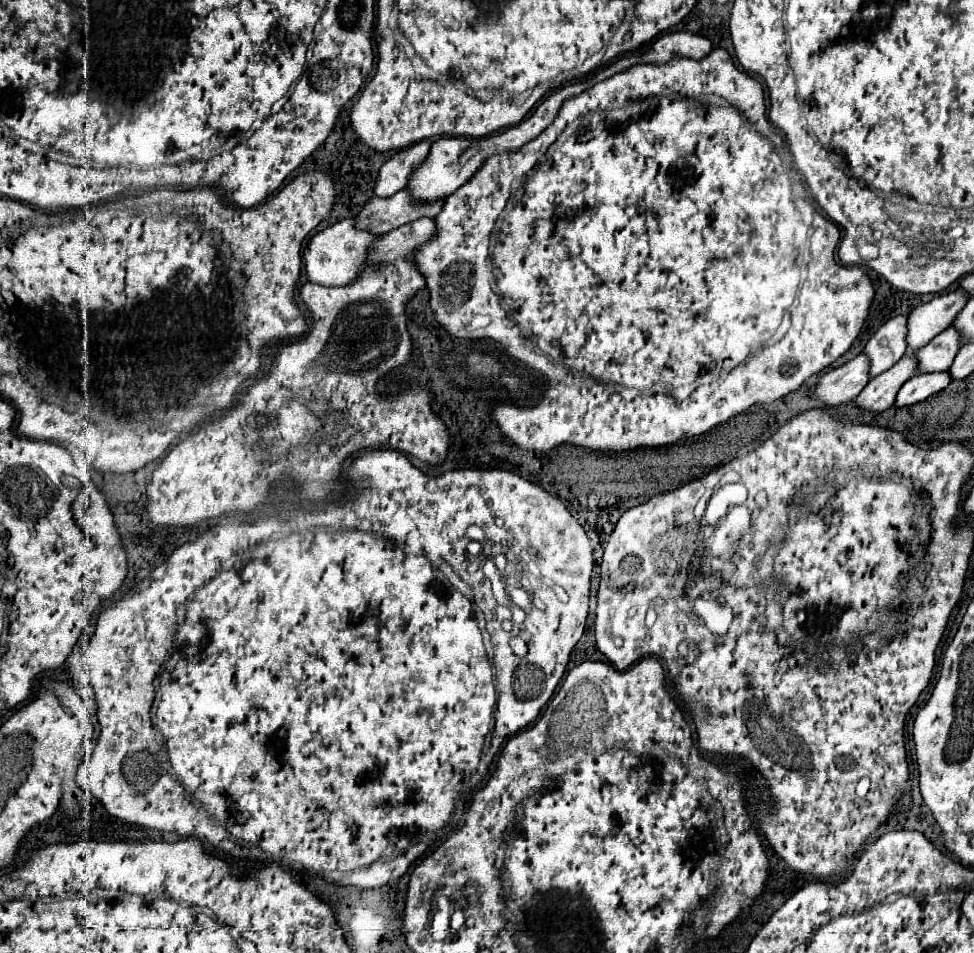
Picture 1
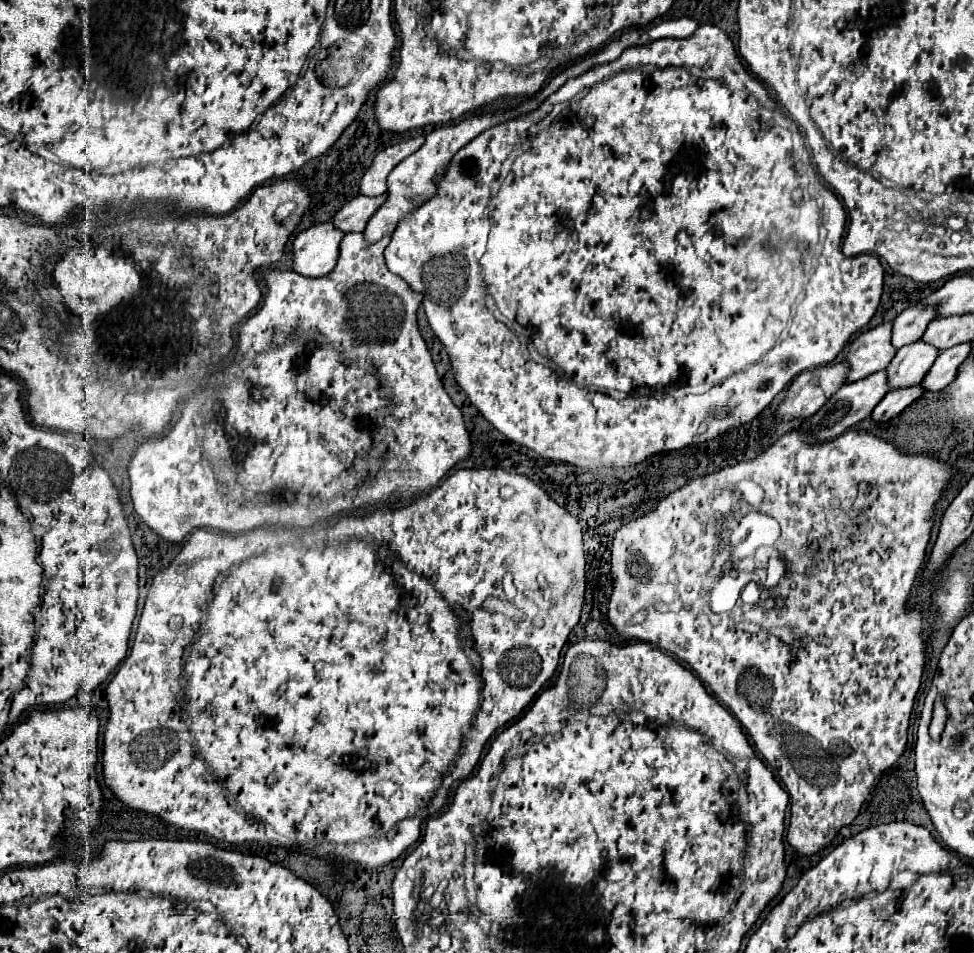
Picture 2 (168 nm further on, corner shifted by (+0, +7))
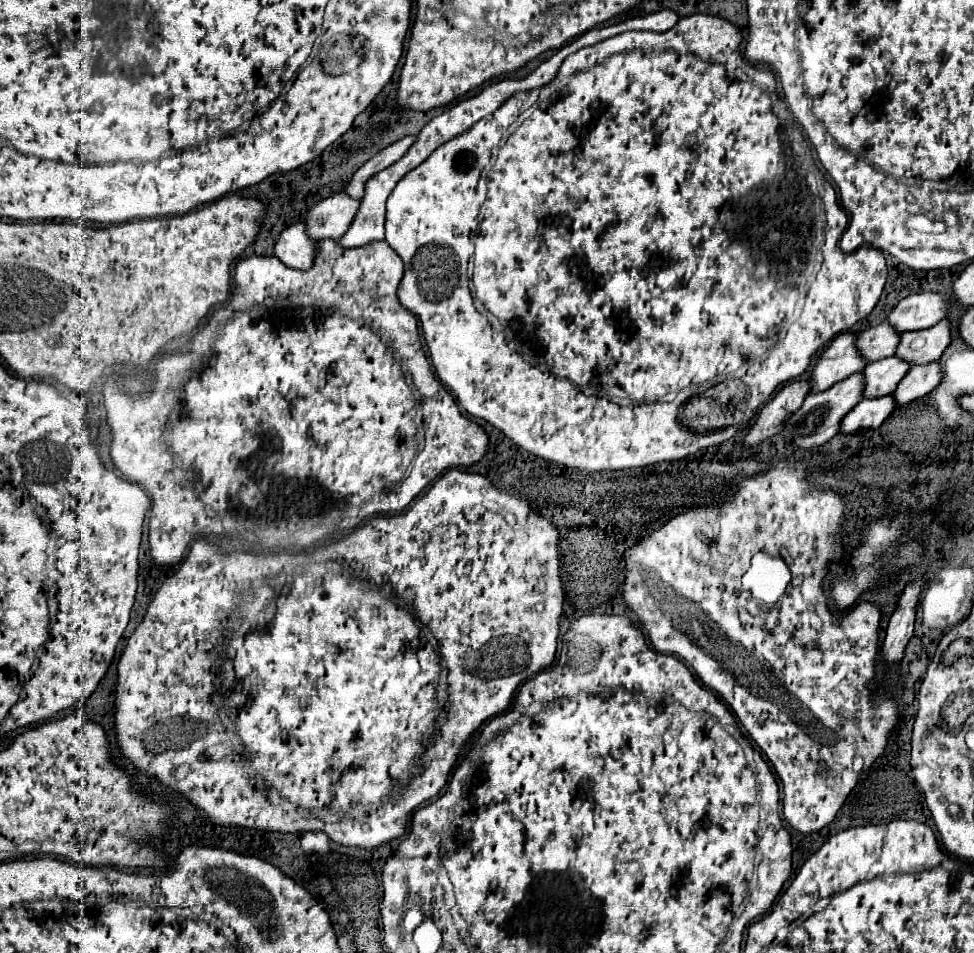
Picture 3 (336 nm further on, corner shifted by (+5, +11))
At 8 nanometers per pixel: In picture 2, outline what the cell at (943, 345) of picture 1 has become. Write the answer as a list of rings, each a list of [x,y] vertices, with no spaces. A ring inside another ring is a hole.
[[[922,340],[900,348],[886,370],[890,390],[910,388],[920,384],[920,380],[936,360],[936,356],[938,356],[938,350],[930,344],[924,344]]]

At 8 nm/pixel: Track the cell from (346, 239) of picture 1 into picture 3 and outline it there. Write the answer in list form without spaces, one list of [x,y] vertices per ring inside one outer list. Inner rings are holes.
[[[293,224],[281,232],[275,242],[275,256],[291,268],[309,270],[317,254],[317,240],[309,238],[305,224]]]

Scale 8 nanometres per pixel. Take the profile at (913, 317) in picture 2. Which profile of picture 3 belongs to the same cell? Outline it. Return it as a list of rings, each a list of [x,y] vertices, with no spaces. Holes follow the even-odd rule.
[[[881,322],[879,326],[859,332],[859,350],[863,352],[863,356],[867,356],[869,362],[881,360],[895,354],[899,338],[901,332],[897,332],[889,322]]]

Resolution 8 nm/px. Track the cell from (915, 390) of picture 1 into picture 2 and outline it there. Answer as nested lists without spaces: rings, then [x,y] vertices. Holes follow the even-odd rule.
[[[912,386],[912,388],[900,388],[900,390],[890,390],[880,402],[878,406],[872,410],[870,418],[874,422],[888,422],[894,416],[898,416],[906,406],[910,406],[914,400],[918,400],[922,396],[924,388],[920,386]]]

